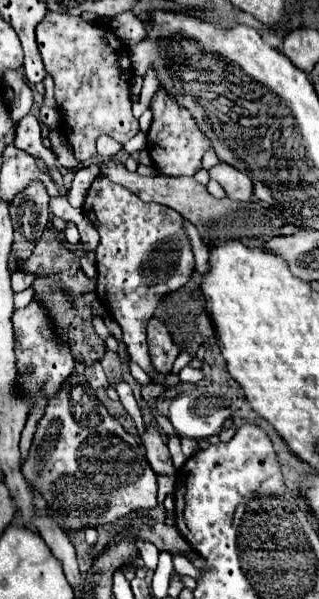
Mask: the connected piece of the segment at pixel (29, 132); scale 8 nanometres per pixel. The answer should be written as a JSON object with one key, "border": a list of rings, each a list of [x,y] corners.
{"border":[[[26,114],[18,126],[16,126],[16,146],[20,146],[20,150],[24,150],[26,154],[32,154],[34,158],[40,158],[44,162],[44,166],[48,168],[50,176],[58,184],[60,193],[67,192],[64,187],[62,174],[60,170],[56,170],[56,156],[52,154],[52,150],[42,146],[42,136],[40,136],[40,124],[32,114]]]}

